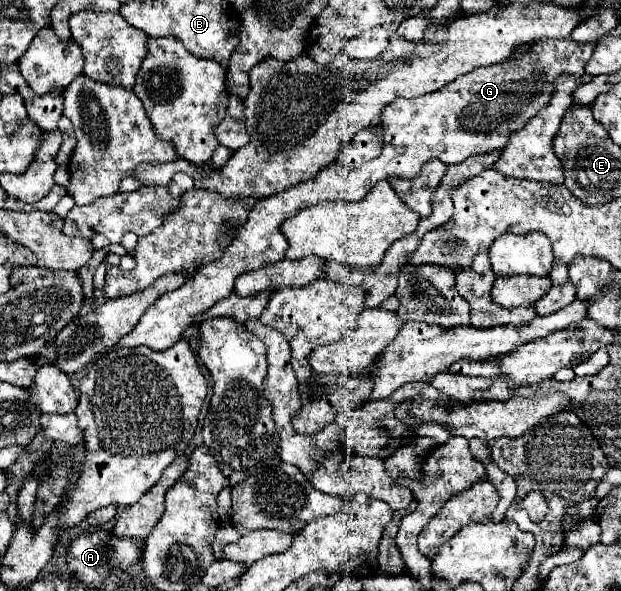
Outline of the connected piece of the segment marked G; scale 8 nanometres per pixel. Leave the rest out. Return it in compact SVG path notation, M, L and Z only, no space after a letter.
M572 39L564 41L536 41L530 51L526 51L520 59L508 59L498 65L474 69L458 81L446 85L438 93L426 93L416 99L394 101L382 111L382 129L384 129L384 149L380 157L368 161L356 171L344 173L334 165L328 165L318 173L314 181L306 181L302 185L290 187L274 197L260 199L252 211L248 213L248 221L242 225L238 235L232 239L224 255L212 263L202 265L192 279L188 279L176 291L168 291L162 295L138 321L132 333L124 335L118 341L120 347L150 347L154 351L170 349L182 333L192 325L196 315L206 313L220 299L228 297L234 291L234 281L238 275L272 265L280 261L288 249L280 233L280 225L296 215L298 211L316 205L320 201L360 201L364 195L386 177L414 177L422 165L430 159L440 159L446 165L462 163L470 155L482 155L492 151L502 151L506 147L506 137L514 129L522 129L538 109L544 109L550 103L550 93L554 89L554 81L562 73L570 73L572 77L584 75L584 65L592 57L594 45L578 45Z

